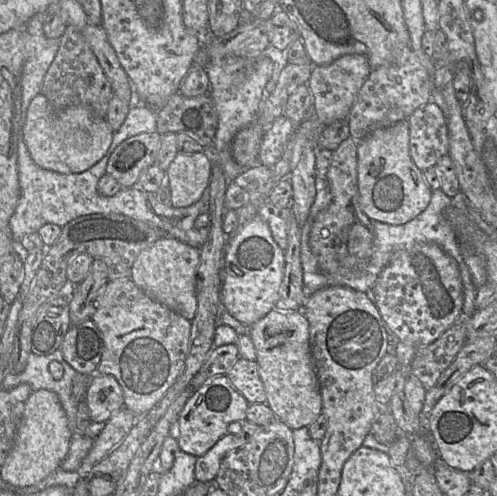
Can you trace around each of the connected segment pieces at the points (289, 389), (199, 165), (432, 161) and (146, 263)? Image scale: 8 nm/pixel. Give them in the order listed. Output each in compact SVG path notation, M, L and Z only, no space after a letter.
M273 309L248 326L266 404L291 430L309 427L322 414L322 399L309 342L309 323L301 311Z
M207 151L177 154L166 171L165 185L171 192L170 204L185 208L197 202L208 187L212 161Z
M434 102L416 109L408 118L409 123L409 151L415 165L422 171L435 167L443 156L448 155L449 139L446 117L440 107Z
M161 238L138 255L130 279L147 296L191 321L197 311L196 271L199 259L198 248L176 239Z

